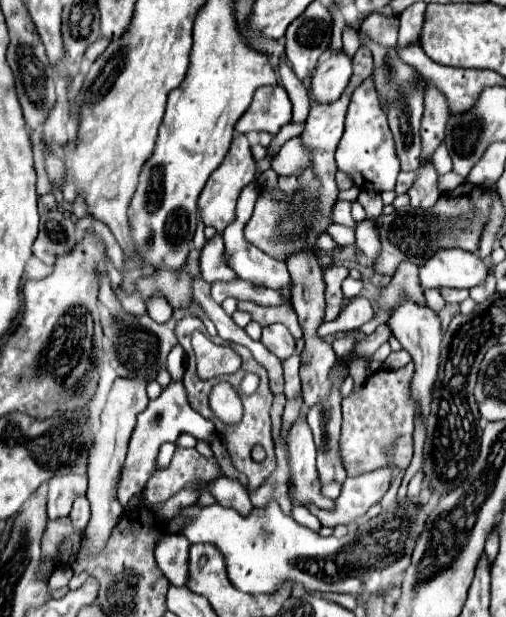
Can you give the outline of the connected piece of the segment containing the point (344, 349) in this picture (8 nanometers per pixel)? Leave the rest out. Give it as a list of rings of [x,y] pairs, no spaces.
[[[349,332],[349,336],[343,336],[343,338],[335,338],[333,340],[333,346],[335,346],[335,354],[341,358],[345,354],[351,352],[351,348],[355,346],[355,332]]]

